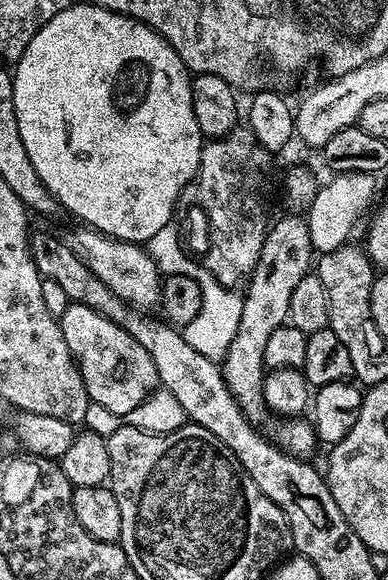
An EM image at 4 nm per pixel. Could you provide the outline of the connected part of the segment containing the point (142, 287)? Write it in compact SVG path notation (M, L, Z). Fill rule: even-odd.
M77 227L70 234L65 234L64 240L72 251L81 259L104 283L104 287L111 289L120 299L124 299L134 308L143 311L159 304L162 299L163 274L158 264L150 258L149 252L141 244L132 241L117 241L115 237L109 237L106 233L100 233L97 229L89 227Z

